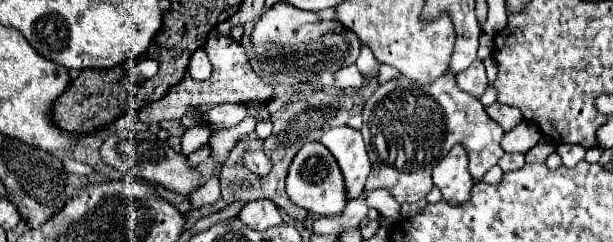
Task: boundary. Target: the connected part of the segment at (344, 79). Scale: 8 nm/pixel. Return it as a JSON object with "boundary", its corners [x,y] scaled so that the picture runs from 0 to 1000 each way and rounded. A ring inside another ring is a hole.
{"boundary":[[[563,273],[563,281],[556,281],[556,289],[543,298],[543,322],[546,322],[546,355],[550,364],[569,364],[569,355],[592,364],[592,314],[582,289],[582,273]]]}

